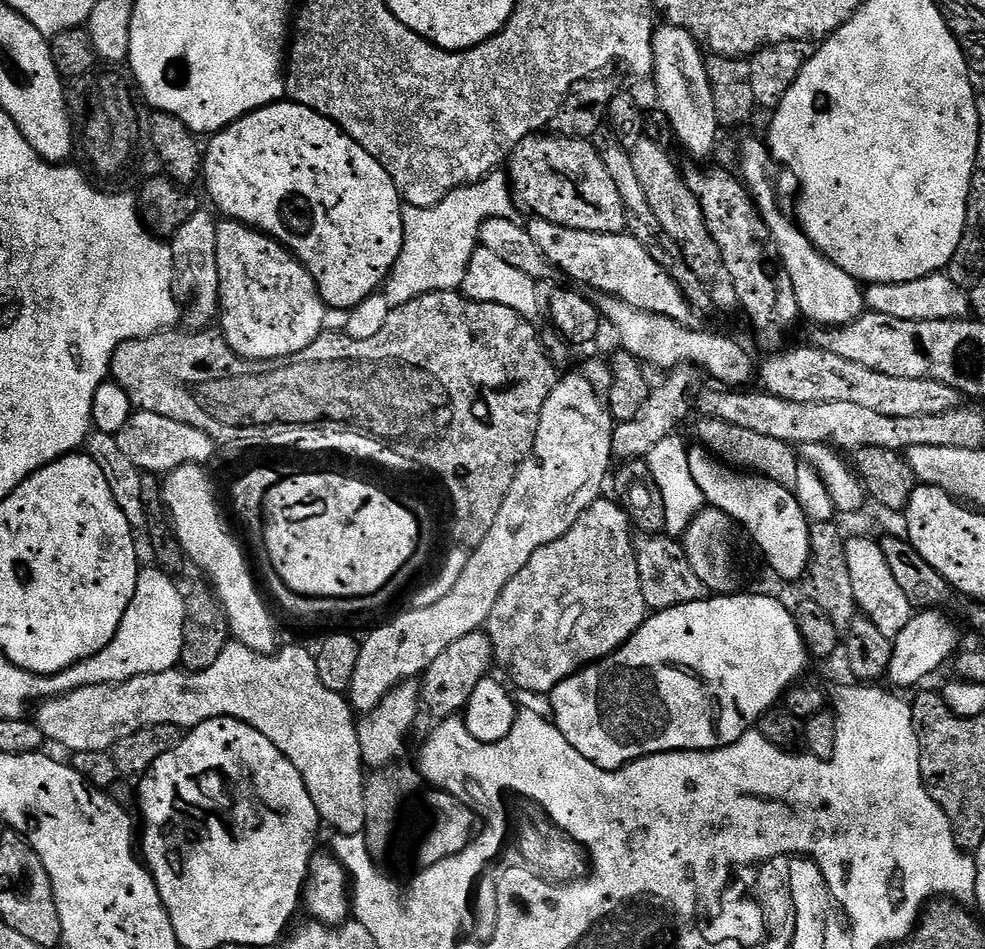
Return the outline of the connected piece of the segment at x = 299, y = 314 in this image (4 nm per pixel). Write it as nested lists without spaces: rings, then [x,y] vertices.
[[[221,219],[216,226],[216,257],[218,258],[218,282],[220,283],[220,311],[218,328],[234,351],[247,360],[273,360],[286,358],[306,350],[317,338],[324,335],[324,299],[316,288],[311,274],[300,261],[277,240],[249,228],[238,220]]]

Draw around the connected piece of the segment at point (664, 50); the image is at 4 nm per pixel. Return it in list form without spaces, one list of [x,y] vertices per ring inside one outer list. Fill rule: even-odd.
[[[665,23],[663,25],[664,28],[657,27],[652,34],[652,49],[654,50],[654,62],[652,63],[652,71],[650,73],[650,80],[653,80],[656,83],[656,96],[660,99],[660,108],[664,111],[664,116],[668,119],[668,124],[673,133],[675,133],[677,141],[680,146],[684,146],[690,155],[693,156],[693,161],[696,162],[704,162],[708,155],[711,154],[712,151],[716,148],[716,135],[722,131],[722,125],[720,119],[718,118],[718,114],[716,113],[716,107],[714,106],[714,90],[712,89],[712,83],[710,82],[710,78],[708,77],[708,65],[706,63],[705,53],[702,51],[702,45],[700,41],[695,40],[689,32],[684,28],[675,28],[674,25]]]

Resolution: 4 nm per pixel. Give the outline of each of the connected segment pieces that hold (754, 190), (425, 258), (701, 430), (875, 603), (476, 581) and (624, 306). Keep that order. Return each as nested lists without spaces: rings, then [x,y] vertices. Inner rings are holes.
[[[763,139],[748,140],[741,146],[739,175],[747,184],[748,192],[756,203],[756,209],[762,214],[766,226],[770,229],[774,242],[778,242],[778,254],[782,254],[782,266],[786,266],[786,271],[790,274],[790,282],[794,282],[794,295],[798,298],[801,317],[805,321],[813,320],[816,326],[826,328],[840,328],[843,324],[854,322],[866,310],[864,288],[859,280],[854,279],[850,274],[846,274],[846,270],[842,270],[842,266],[834,266],[834,262],[830,262],[830,258],[823,256],[814,246],[814,242],[810,242],[810,238],[804,233],[799,223],[793,217],[791,220],[780,209],[780,200],[776,197],[776,188],[772,185],[772,172],[768,169],[768,164],[770,165],[770,153],[768,145]]]
[[[503,171],[491,172],[477,184],[458,188],[451,196],[433,208],[403,205],[402,250],[383,285],[382,293],[391,309],[402,306],[427,292],[450,292],[459,289],[466,278],[470,258],[480,243],[482,226],[494,218],[516,220],[518,205],[513,197],[510,181]]]
[[[708,417],[700,418],[697,422],[696,436],[703,447],[727,466],[764,476],[784,489],[795,491],[798,484],[798,470],[802,462],[793,445],[780,442],[776,438],[764,437],[763,434],[743,429],[742,426],[733,426],[730,422],[722,422],[721,419]]]
[[[854,537],[844,541],[846,563],[850,565],[850,582],[854,585],[854,598],[857,609],[867,616],[882,634],[895,638],[906,630],[906,622],[914,615],[914,609],[907,601],[897,579],[894,578],[890,565],[880,549],[879,543],[870,537]]]
[[[592,360],[584,368],[584,376],[568,376],[557,379],[550,398],[546,398],[546,406],[542,406],[542,414],[538,422],[538,434],[532,447],[532,454],[525,458],[518,474],[514,478],[514,486],[510,486],[510,494],[506,494],[506,502],[502,502],[502,510],[498,510],[498,518],[494,518],[494,526],[482,538],[479,544],[471,549],[462,574],[458,574],[458,582],[454,582],[450,594],[442,598],[434,606],[425,608],[409,607],[408,612],[396,616],[393,620],[385,619],[365,639],[360,646],[358,666],[354,666],[354,682],[350,682],[346,693],[353,709],[357,713],[367,714],[383,702],[392,689],[402,682],[412,682],[423,677],[424,671],[432,665],[434,658],[446,650],[446,646],[454,646],[458,638],[466,638],[466,634],[481,631],[490,618],[490,610],[494,610],[494,602],[498,602],[498,594],[506,590],[506,582],[522,570],[534,558],[534,554],[542,546],[562,538],[584,511],[601,499],[604,479],[609,479],[608,467],[614,464],[611,442],[614,421],[609,412],[605,397],[596,393],[596,388],[588,380],[600,380],[609,375],[609,365],[603,360]]]
[[[600,294],[594,300],[601,317],[620,335],[619,347],[634,355],[645,365],[653,364],[665,370],[679,369],[681,366],[705,368],[724,386],[744,386],[748,379],[753,379],[754,364],[748,352],[736,340],[728,336],[715,336],[712,332],[695,332],[695,327],[679,324],[665,316],[650,314],[646,310],[638,310],[614,296]]]

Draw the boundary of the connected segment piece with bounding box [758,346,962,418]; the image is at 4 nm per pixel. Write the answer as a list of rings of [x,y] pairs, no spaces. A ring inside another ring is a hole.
[[[807,346],[808,348],[792,348],[777,351],[775,354],[767,357],[768,361],[764,365],[759,365],[758,380],[762,383],[763,391],[770,393],[778,398],[786,398],[790,402],[802,402],[803,404],[817,404],[818,402],[854,402],[857,406],[866,406],[870,410],[876,411],[878,414],[890,414],[890,418],[914,418],[918,414],[946,414],[946,410],[954,410],[961,407],[962,395],[954,386],[946,386],[946,382],[934,382],[926,378],[890,378],[890,374],[878,374],[878,370],[870,370],[866,366],[858,366],[858,362],[846,362],[846,358],[838,358],[838,354],[830,354],[826,350],[815,346]]]

